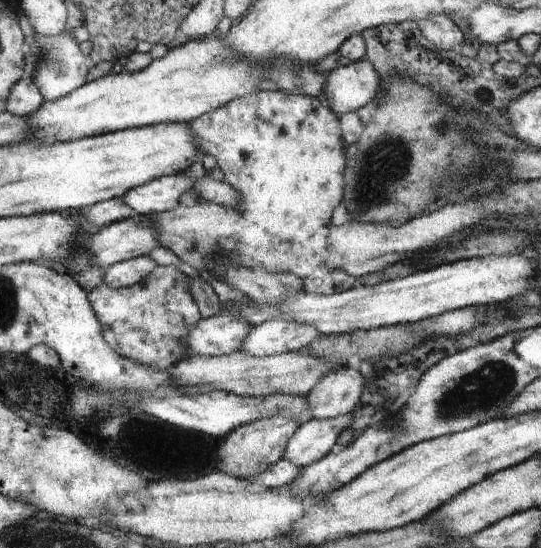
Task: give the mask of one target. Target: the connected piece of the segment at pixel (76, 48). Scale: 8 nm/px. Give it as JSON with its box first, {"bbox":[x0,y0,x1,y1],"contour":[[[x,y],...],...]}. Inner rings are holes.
{"bbox":[35,29,89,102],"contour":[[[66,29],[60,36],[49,37],[37,33],[36,40],[41,52],[46,54],[40,59],[37,66],[35,81],[41,88],[47,102],[59,101],[83,87],[89,79],[89,57],[83,51],[81,43],[75,39],[72,32]]]}

